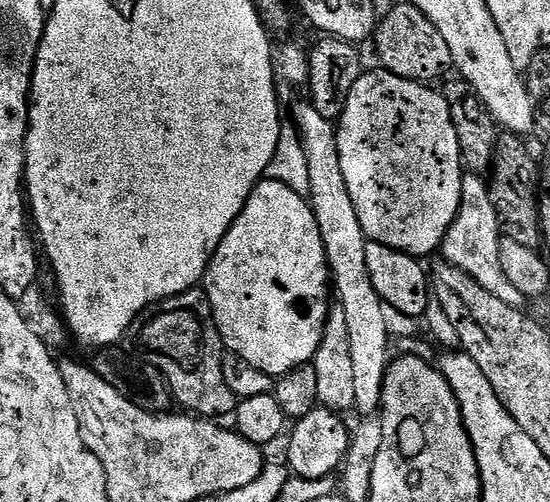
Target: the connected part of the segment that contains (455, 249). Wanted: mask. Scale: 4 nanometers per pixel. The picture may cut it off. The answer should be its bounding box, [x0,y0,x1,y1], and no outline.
[442,173,525,307]

